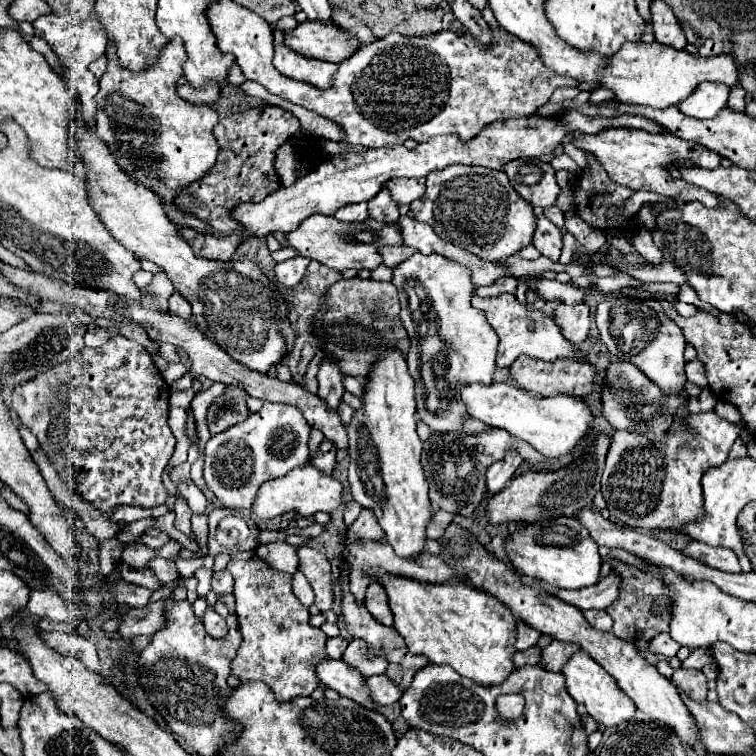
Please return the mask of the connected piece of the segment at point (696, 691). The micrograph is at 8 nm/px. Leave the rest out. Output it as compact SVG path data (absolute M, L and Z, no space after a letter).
M678 669L672 675L672 681L678 683L692 699L704 701L706 699L706 677L698 669Z

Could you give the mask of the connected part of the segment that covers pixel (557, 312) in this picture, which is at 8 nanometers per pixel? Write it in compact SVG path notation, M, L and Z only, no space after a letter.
M560 303L554 307L552 319L560 327L564 339L568 339L572 345L580 345L586 341L590 331L590 309L586 303L580 305Z

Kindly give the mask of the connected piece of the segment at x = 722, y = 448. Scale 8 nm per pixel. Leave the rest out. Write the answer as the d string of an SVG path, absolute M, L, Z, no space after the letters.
M714 411L688 415L686 421L674 421L662 439L650 441L646 435L616 431L602 473L602 495L610 515L630 529L680 529L696 521L702 509L700 479L710 467L728 459L728 451L740 429L722 421Z

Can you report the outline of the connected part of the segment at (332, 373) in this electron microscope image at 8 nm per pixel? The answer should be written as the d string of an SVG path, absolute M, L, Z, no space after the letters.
M324 359L318 373L318 395L326 403L328 411L336 411L340 405L340 399L344 393L342 379L344 375L340 375L340 371L336 371L336 367L332 367L332 363Z

